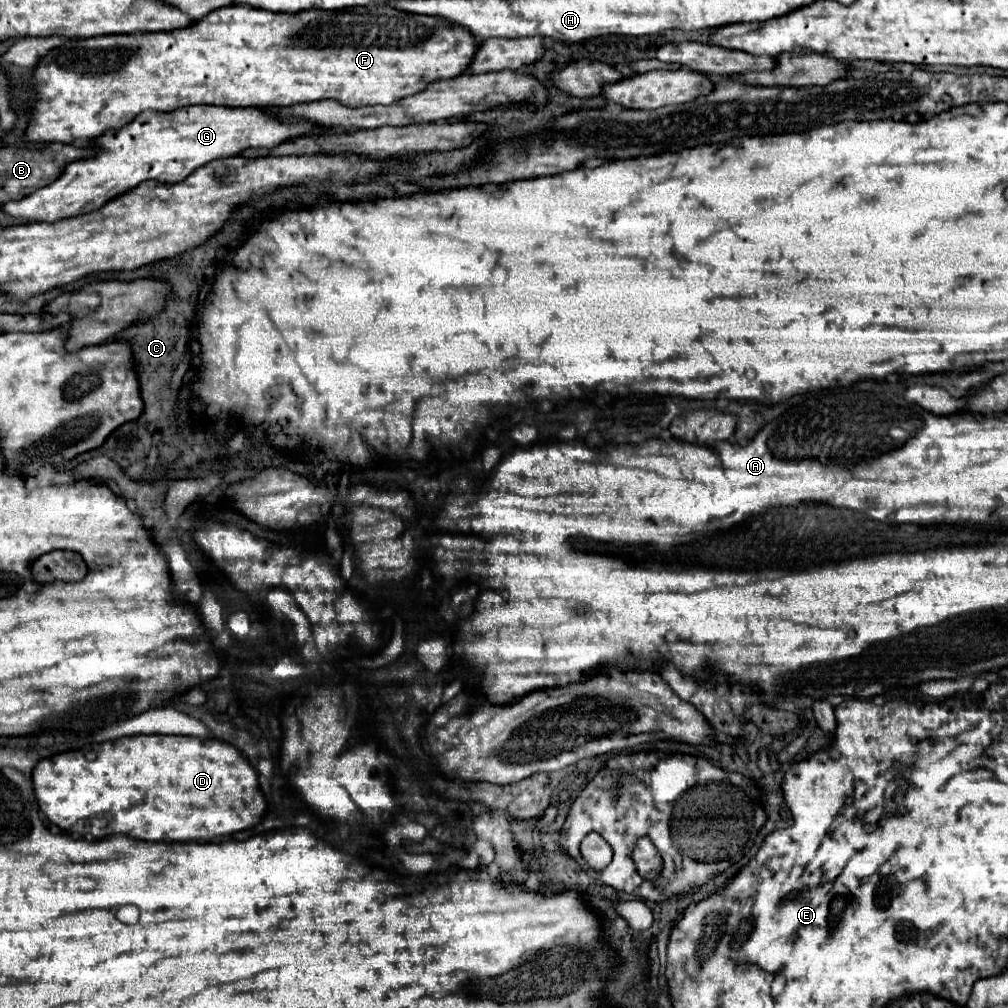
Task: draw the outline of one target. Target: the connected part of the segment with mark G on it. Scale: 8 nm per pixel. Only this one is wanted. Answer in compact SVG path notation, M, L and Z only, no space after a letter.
M193 105L171 113L145 111L123 129L101 135L95 145L95 157L69 163L59 179L19 201L5 203L3 211L27 221L53 223L71 215L91 213L93 209L99 209L99 205L105 205L109 197L127 193L143 181L155 179L159 183L177 183L213 159L235 157L251 147L271 149L273 145L281 145L281 141L309 135L311 131L315 131L313 125L285 125L285 121L261 113L257 107L231 109Z

